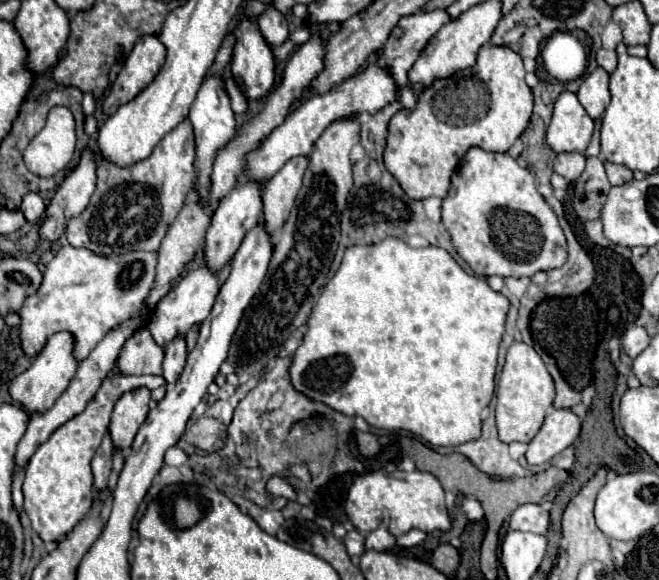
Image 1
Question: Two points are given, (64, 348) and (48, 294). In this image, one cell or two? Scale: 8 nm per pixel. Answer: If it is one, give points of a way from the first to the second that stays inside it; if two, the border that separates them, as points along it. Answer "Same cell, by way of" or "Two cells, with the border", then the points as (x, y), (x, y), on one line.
Two cells, with the border (38, 355), (41, 348), (44, 348), (50, 335), (54, 335), (58, 331), (69, 331), (72, 332), (72, 335), (75, 335), (74, 355), (79, 362)

